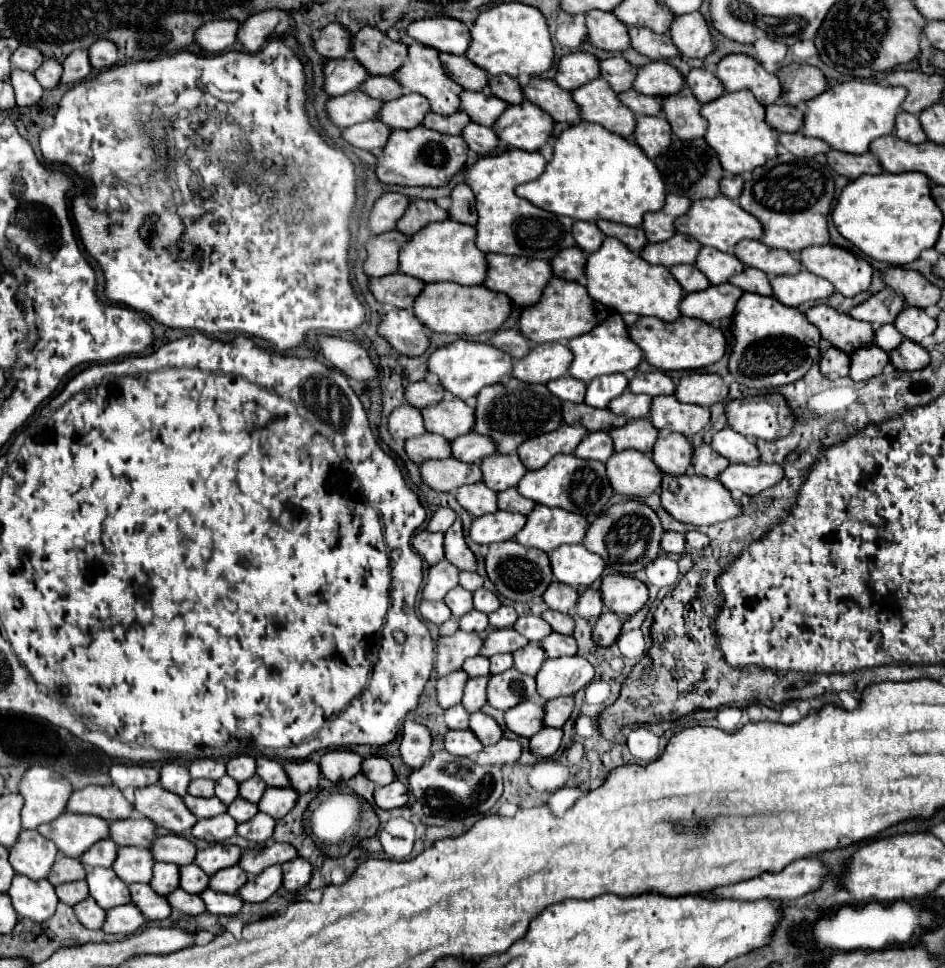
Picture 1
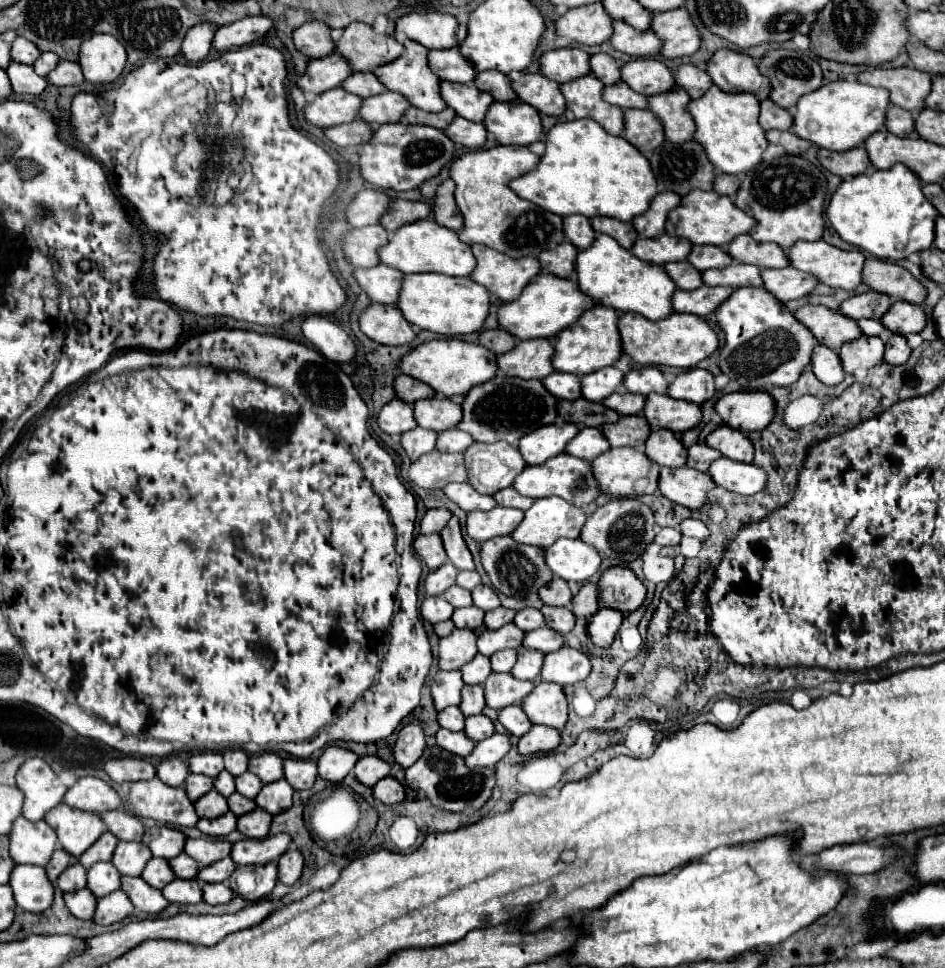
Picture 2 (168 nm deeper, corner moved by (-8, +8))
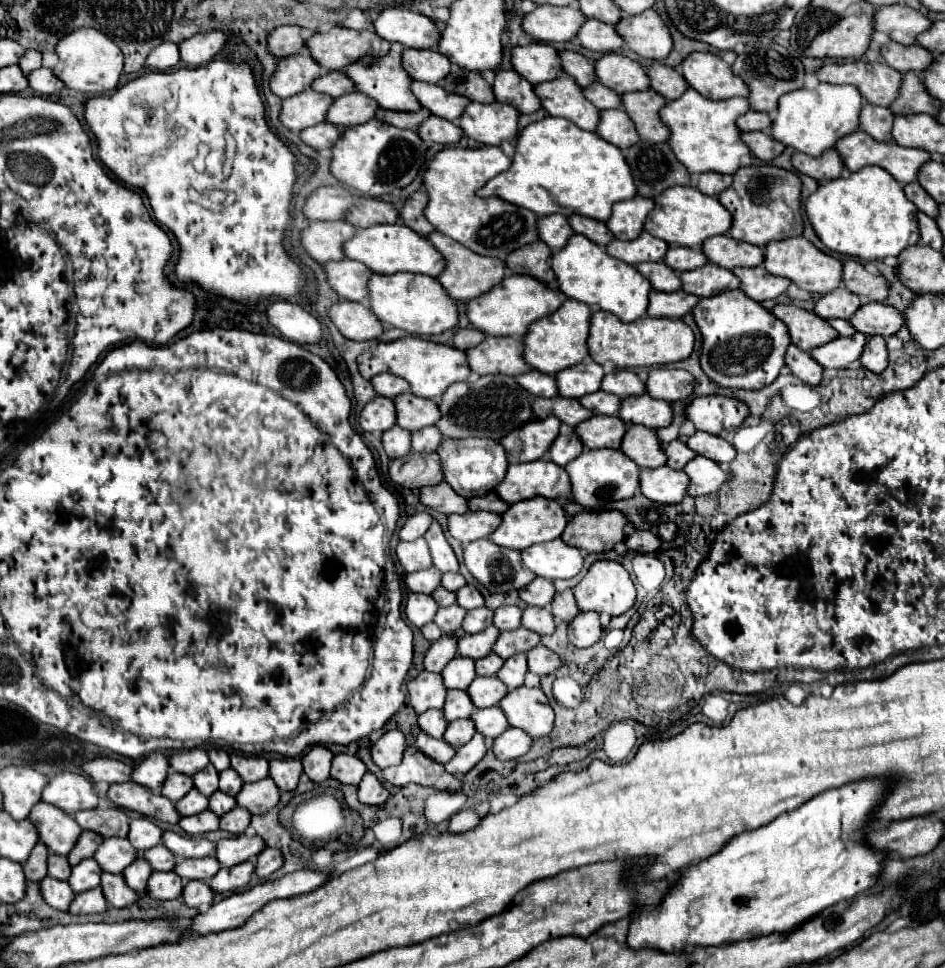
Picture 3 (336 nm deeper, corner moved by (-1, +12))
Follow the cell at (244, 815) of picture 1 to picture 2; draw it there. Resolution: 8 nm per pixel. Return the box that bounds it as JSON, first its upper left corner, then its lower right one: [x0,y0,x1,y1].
[228,792,256,816]

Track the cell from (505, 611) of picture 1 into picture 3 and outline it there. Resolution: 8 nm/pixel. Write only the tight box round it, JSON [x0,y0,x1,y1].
[463,608,493,634]

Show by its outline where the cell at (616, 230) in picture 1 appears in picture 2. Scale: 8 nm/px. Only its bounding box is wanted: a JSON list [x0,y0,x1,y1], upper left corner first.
[592,216,638,248]

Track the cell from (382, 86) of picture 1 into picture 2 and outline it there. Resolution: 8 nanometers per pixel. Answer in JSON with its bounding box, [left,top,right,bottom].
[342,72,388,98]

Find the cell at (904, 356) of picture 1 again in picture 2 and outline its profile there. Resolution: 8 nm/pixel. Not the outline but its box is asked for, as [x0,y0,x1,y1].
[884,334,912,364]

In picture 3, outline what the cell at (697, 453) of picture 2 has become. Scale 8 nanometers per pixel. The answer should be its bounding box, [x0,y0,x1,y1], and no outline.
[665,440,695,470]

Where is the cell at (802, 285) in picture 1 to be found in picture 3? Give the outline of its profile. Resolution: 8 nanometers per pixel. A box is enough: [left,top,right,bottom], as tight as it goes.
[731,266,791,302]

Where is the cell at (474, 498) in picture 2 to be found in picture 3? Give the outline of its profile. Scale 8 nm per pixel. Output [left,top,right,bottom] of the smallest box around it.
[419,482,467,516]

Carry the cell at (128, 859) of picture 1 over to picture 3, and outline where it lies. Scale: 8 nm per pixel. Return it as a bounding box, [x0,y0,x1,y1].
[93,838,137,874]

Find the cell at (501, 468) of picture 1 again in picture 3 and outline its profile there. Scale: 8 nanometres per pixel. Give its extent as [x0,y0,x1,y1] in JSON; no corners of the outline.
[437,438,509,498]

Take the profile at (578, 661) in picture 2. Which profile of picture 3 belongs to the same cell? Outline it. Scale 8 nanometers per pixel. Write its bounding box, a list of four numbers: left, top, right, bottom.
[525,644,561,676]

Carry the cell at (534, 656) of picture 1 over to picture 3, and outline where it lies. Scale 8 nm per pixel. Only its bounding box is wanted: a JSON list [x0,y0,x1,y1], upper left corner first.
[497,654,527,690]

